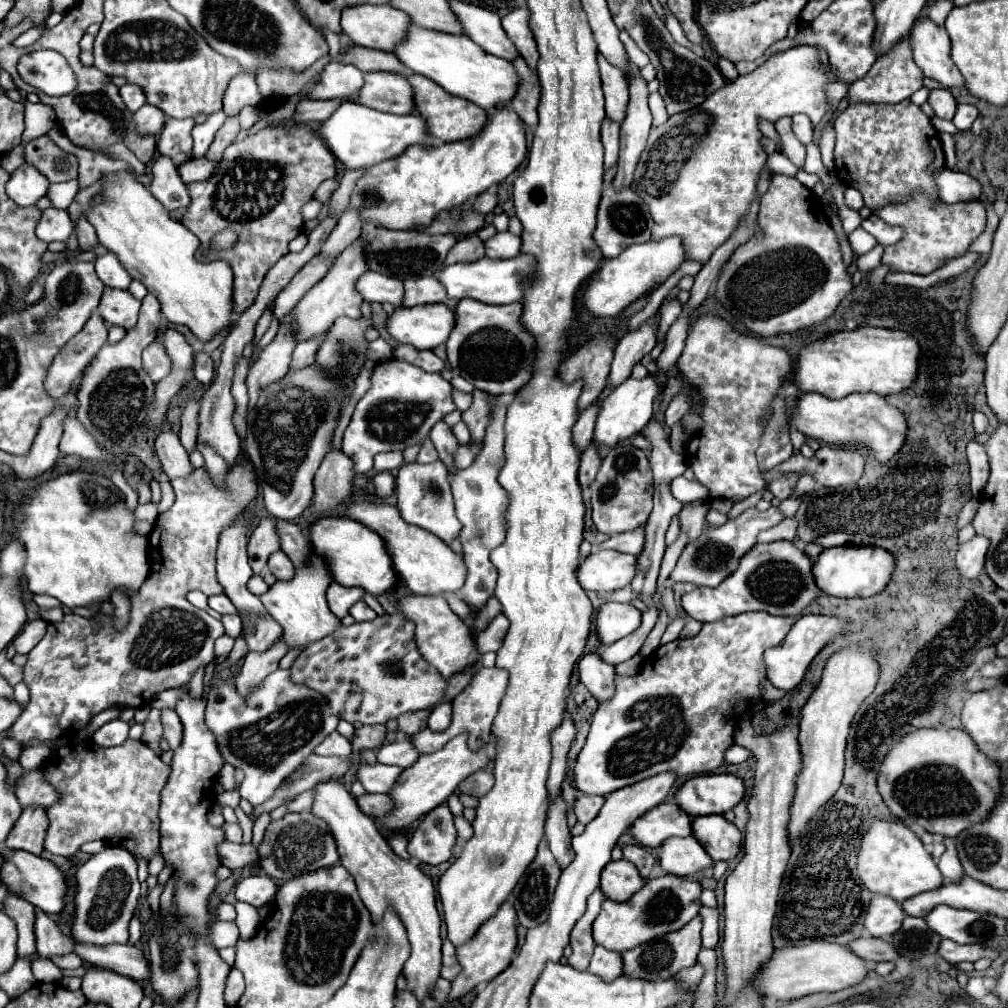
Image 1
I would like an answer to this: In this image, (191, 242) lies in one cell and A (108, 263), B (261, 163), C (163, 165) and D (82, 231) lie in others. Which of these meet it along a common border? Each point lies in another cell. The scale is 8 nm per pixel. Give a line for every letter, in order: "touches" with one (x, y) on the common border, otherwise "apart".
A: touches (119, 262)
B: touches (232, 280)
C: touches (157, 199)
D: touches (94, 228)

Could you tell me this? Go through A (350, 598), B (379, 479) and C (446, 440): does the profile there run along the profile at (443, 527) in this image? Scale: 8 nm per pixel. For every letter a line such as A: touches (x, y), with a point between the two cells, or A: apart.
A: apart
B: touches (394, 482)
C: touches (445, 467)

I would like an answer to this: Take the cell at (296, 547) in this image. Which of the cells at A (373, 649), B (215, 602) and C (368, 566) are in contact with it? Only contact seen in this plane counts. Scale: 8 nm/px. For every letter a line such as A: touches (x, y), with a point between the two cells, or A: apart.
A: apart
B: apart
C: touches (308, 539)

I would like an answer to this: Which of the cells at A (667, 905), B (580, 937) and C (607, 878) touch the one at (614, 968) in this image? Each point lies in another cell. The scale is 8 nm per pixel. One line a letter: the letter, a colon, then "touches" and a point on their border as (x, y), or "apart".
A: touches (608, 949)
B: touches (591, 957)
C: apart

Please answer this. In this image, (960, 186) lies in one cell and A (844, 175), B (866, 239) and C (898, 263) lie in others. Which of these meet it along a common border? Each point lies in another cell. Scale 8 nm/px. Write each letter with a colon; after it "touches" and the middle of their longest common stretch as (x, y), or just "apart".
A: touches (934, 182)
B: apart
C: touches (957, 201)

